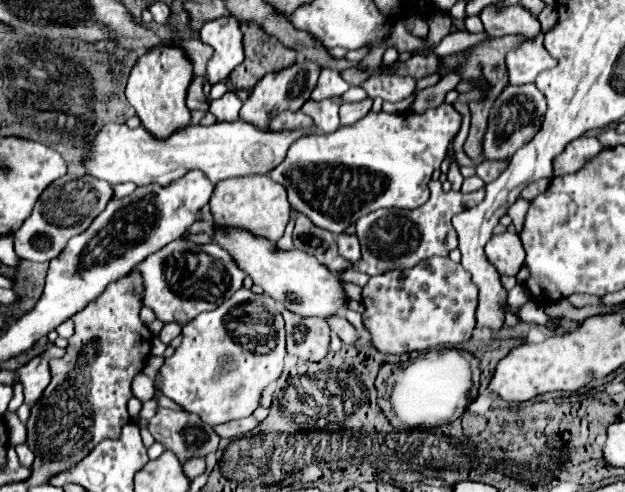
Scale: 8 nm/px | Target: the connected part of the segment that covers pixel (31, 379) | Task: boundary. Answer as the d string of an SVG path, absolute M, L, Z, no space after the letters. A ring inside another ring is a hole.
M48 346L40 356L32 358L28 364L24 364L18 372L20 376L20 382L24 386L24 402L28 404L34 404L42 392L46 390L46 386L50 384L50 368L48 368L48 362L52 358L60 358L64 356L66 350L64 348L58 348L58 346Z

